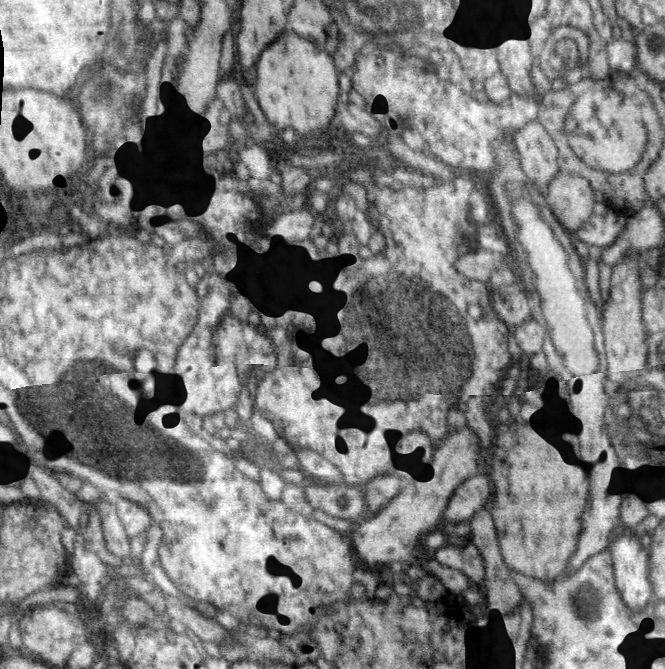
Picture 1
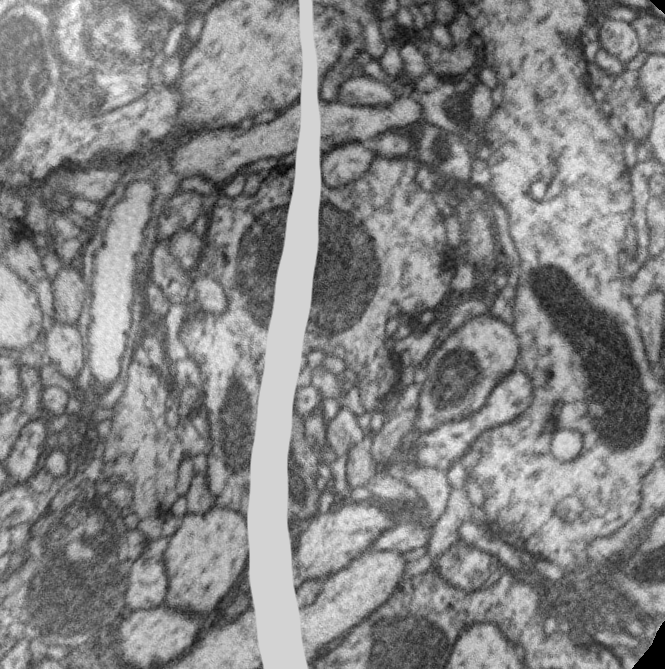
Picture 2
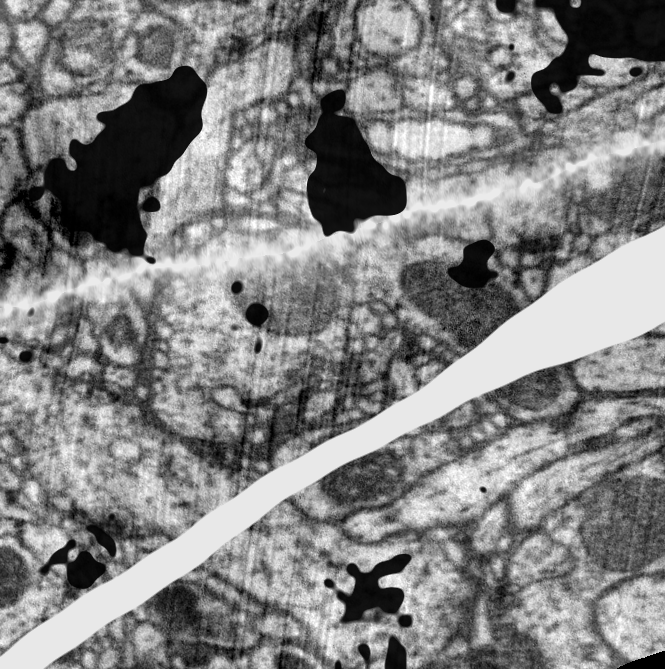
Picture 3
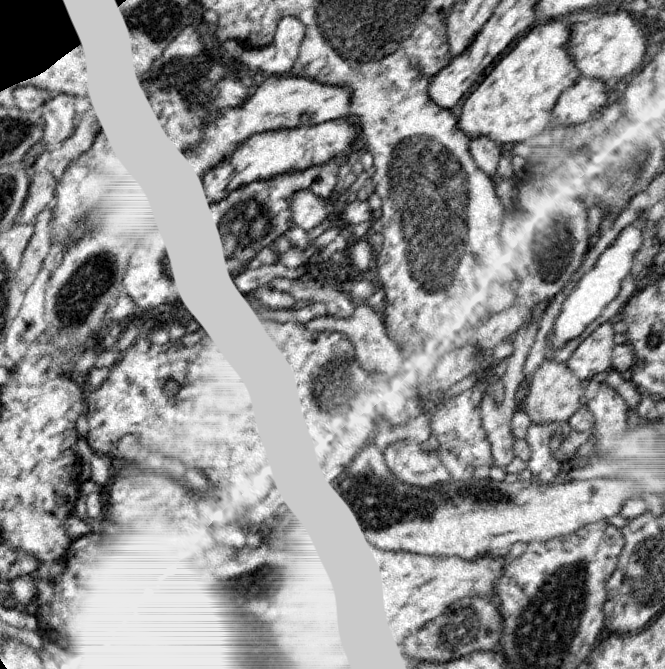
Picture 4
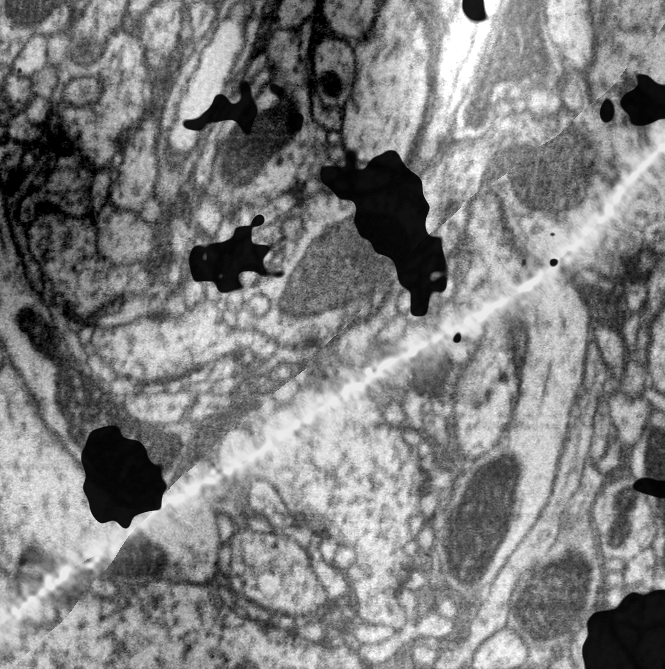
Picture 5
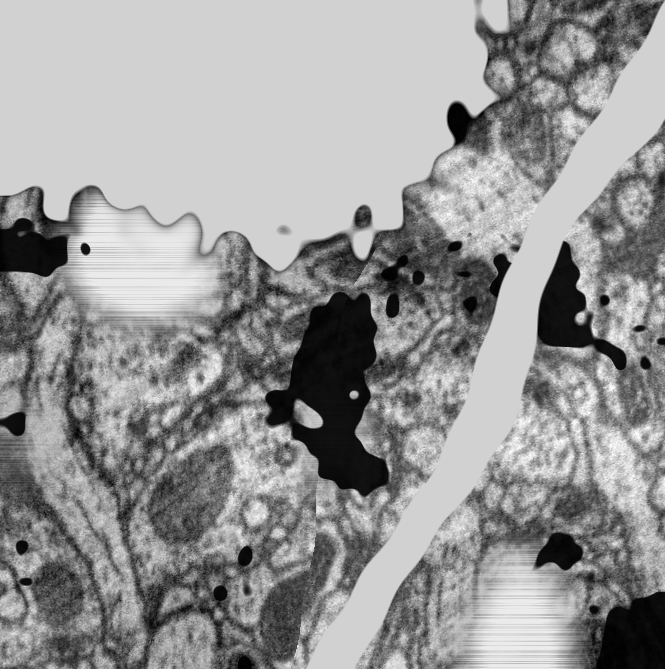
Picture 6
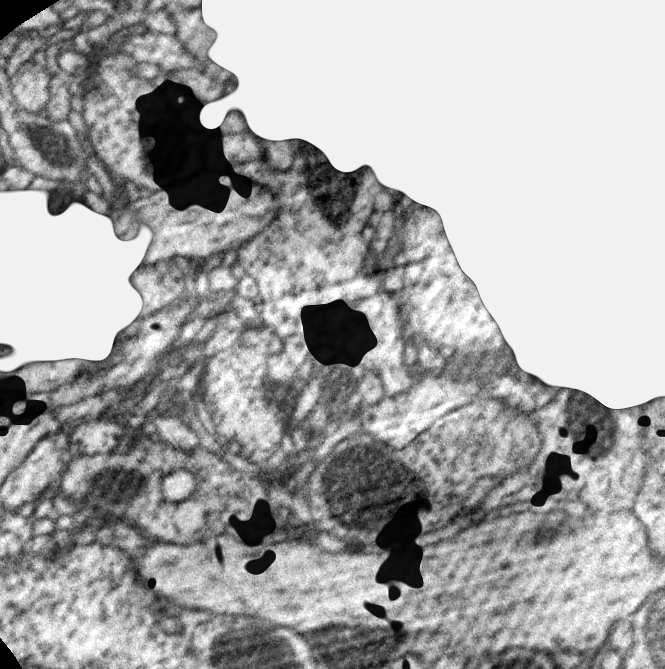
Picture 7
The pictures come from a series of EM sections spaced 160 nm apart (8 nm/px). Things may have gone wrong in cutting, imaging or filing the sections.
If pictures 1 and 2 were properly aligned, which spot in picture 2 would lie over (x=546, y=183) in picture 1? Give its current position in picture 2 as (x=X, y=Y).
(x=80, y=303)

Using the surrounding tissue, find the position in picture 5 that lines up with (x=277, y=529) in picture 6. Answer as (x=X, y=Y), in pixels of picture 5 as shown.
(x=272, y=209)

